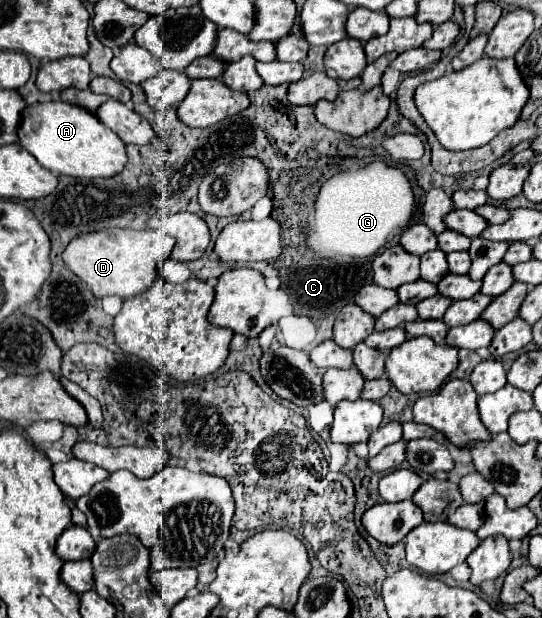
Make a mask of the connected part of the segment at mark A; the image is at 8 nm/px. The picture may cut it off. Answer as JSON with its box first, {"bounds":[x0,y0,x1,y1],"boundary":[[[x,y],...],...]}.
{"bounds":[18,101,128,177],"boundary":[[[48,101],[28,105],[18,129],[20,145],[54,175],[70,177],[112,177],[128,163],[126,143],[104,125],[94,113],[66,101]]]}

